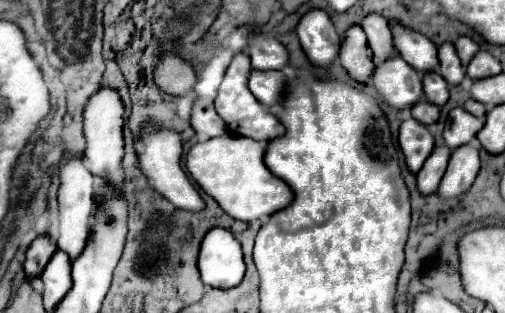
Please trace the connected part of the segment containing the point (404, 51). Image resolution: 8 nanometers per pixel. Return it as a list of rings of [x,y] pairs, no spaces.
[[[390,20],[388,26],[390,26],[390,32],[392,32],[394,48],[400,52],[400,56],[412,68],[416,68],[418,72],[436,70],[436,64],[438,64],[436,52],[438,50],[436,50],[436,46],[424,34],[406,28],[398,20]]]

